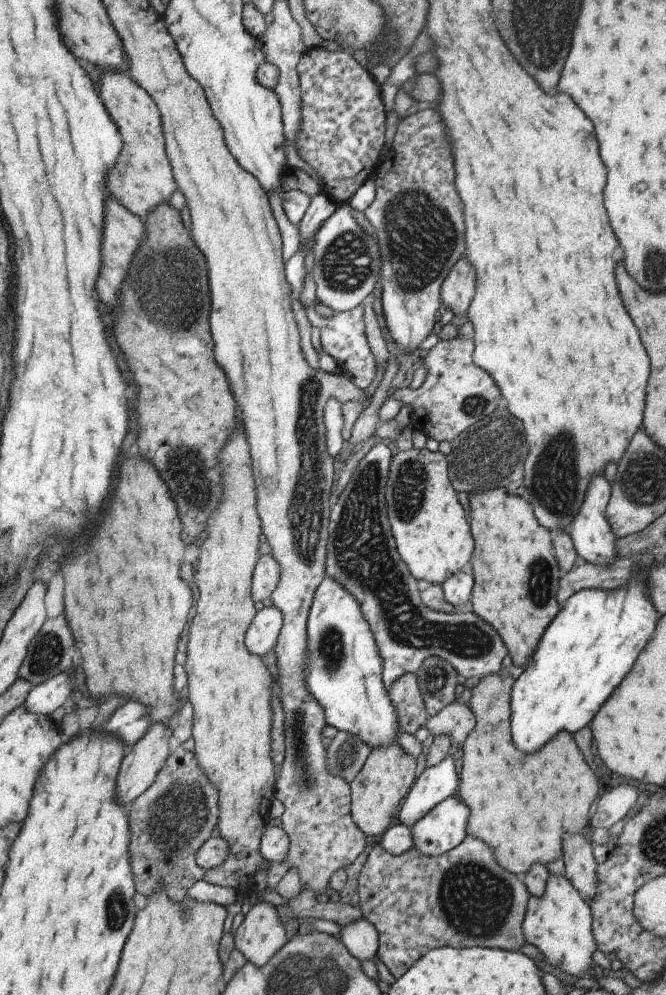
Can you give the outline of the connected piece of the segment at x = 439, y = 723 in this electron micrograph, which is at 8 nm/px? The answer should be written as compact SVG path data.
M453 701L425 720L424 727L434 737L445 735L451 744L461 744L474 725L474 716L465 703Z

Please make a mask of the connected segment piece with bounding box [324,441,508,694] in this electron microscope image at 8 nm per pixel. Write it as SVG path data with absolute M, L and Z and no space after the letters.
M383 441L377 442L373 447L371 447L370 450L366 453L366 455L361 458L356 466L356 470L351 474L349 481L347 482L346 486L343 488L342 492L338 495L336 502L330 507L330 511L328 514L328 537L326 540L326 554L324 556L324 569L325 569L325 576L331 577L334 579L335 582L338 582L345 590L347 593L349 593L356 601L358 601L359 605L359 610L360 613L362 614L362 617L365 619L365 622L367 623L367 626L369 627L369 630L372 632L372 637L374 638L375 644L378 647L378 653L379 656L381 657L382 660L382 671L381 671L381 680L384 686L384 689L387 691L388 694L388 688L394 684L395 681L398 680L398 678L401 675L407 674L407 673L414 673L421 664L423 664L423 661L427 657L437 657L443 660L446 660L451 666L456 670L456 674L460 675L464 678L464 680L467 680L467 678L475 678L475 680L480 679L481 677L485 677L488 674L491 673L496 673L500 669L500 664L501 660L505 658L505 656L508 655L507 649L505 648L505 645L503 644L503 641L501 640L501 637L495 632L494 628L492 626L489 626L484 620L481 620L478 618L478 616L475 613L472 613L470 610L465 612L453 612L453 613L444 613L441 611L432 611L429 607L426 607L420 599L420 591L421 591L421 585L419 581L412 576L412 574L409 572L409 569L405 566L405 563L401 560L401 557L399 556L399 553L396 551L396 546L393 540L393 535L388 523L388 518L386 517L386 508L385 508L385 503L384 503L384 486L386 483L386 476L387 476L387 471L388 471L388 464L389 461L391 460L391 454L389 453L389 448L386 447Z

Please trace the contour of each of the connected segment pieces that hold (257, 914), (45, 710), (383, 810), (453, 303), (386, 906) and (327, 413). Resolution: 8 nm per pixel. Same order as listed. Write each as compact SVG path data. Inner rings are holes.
M258 902L244 915L235 932L233 944L247 961L255 966L263 966L286 940L275 907Z
M75 670L61 672L59 676L54 676L36 686L28 696L25 706L32 713L51 714L67 702L67 698L73 692L73 682L75 682Z
M379 745L368 752L359 772L348 784L350 786L350 815L356 827L365 836L379 836L379 834L387 830L391 822L395 822L400 802L415 780L415 768L417 766L413 756L405 753L399 745Z
M461 258L454 264L440 286L440 302L453 316L465 316L473 298L473 268Z
M466 834L455 848L437 857L427 857L415 847L392 855L377 842L361 867L356 892L361 918L368 920L378 932L375 959L383 962L395 979L403 976L418 957L433 948L489 947L517 952L526 943L522 920L529 894L522 876L513 876L503 870L487 844L471 835Z
M329 396L323 406L324 449L332 459L338 458L346 444L341 436L343 426L341 405L333 396Z

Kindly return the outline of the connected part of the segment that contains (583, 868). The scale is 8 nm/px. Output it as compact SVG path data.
M579 832L562 834L561 846L564 875L590 904L596 889L596 863L591 855L593 844L587 842L583 832Z

